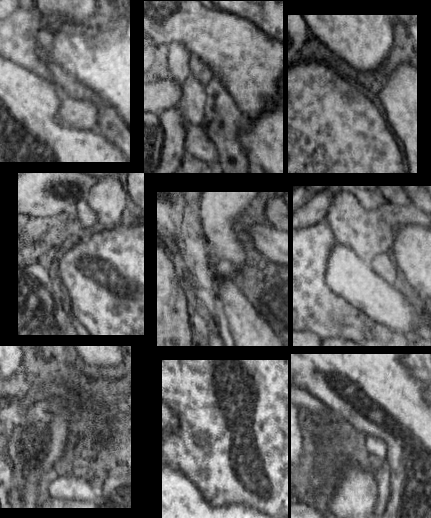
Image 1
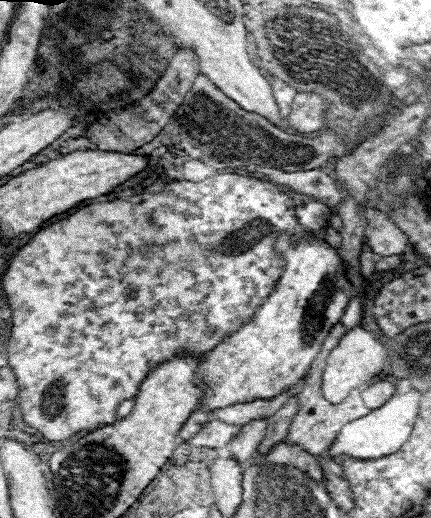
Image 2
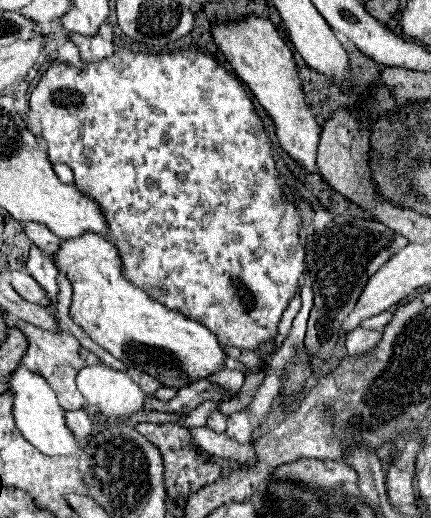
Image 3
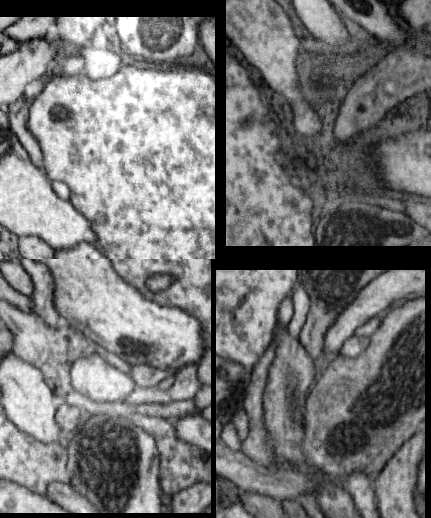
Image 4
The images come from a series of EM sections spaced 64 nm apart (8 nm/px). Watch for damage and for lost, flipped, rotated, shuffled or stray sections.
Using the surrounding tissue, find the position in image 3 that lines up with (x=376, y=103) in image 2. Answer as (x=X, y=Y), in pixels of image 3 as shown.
(x=375, y=416)

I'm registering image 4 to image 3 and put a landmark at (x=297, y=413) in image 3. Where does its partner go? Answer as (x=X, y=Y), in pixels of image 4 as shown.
(x=290, y=423)

